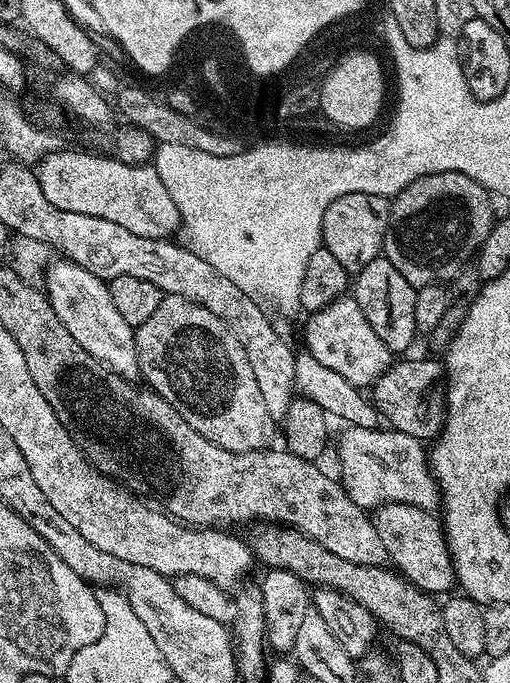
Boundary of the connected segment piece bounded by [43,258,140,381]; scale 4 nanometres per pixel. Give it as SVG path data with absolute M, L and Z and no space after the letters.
M67 258L59 259L53 259L47 265L46 275L43 277L43 287L49 302L52 303L54 314L58 314L58 322L62 322L66 330L70 330L74 342L78 342L78 346L82 346L86 354L102 362L123 380L135 381L140 376L136 329L122 319L122 314L118 314L118 309L114 307L114 298L110 298L110 290L105 281Z

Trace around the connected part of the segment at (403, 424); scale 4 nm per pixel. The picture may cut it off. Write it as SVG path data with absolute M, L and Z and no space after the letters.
M400 358L397 359L395 362L393 362L388 369L381 374L378 379L376 379L373 384L370 385L370 400L372 404L375 405L377 411L380 412L381 417L385 421L392 423L389 424L395 431L401 432L402 434L410 434L412 437L414 437L416 440L421 442L432 442L435 441L436 437L440 435L440 429L444 427L444 409L446 407L446 392L445 389L442 387L442 381L445 379L446 376L446 369L441 363L439 359L436 360L404 360L408 358Z

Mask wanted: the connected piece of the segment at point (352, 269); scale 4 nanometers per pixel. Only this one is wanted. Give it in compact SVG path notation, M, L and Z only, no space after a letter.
M342 194L342 198L334 198L330 206L326 206L326 214L322 218L322 247L330 250L338 262L350 274L361 272L370 262L374 262L384 247L384 235L388 232L388 219L392 209L387 196L378 194Z

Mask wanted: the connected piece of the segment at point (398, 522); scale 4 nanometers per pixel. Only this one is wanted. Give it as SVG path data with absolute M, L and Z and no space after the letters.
M384 504L375 509L371 522L378 530L378 538L382 538L382 546L386 546L389 561L393 565L396 563L395 569L405 579L412 581L416 588L429 594L453 591L451 588L456 584L456 571L452 568L452 555L448 552L448 540L444 537L441 521L433 513L409 504Z

